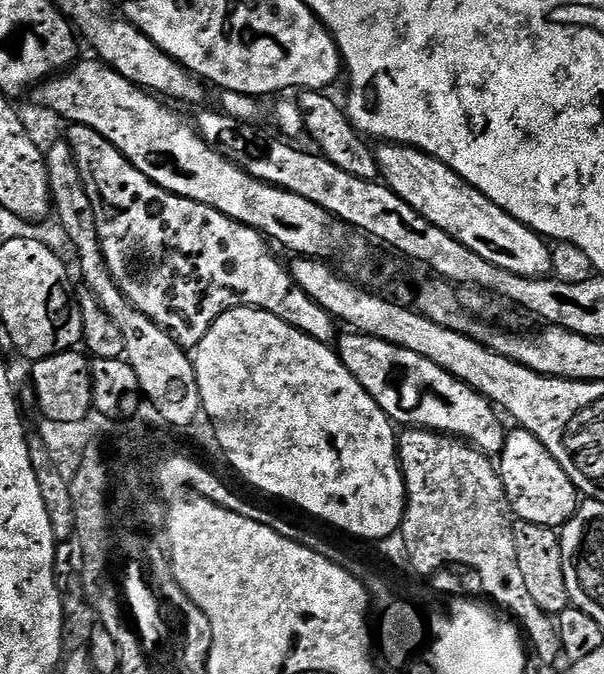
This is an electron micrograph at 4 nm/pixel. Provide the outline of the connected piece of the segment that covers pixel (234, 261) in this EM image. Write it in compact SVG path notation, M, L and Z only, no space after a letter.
M73 124L67 130L66 139L74 150L78 170L90 194L98 222L102 254L114 282L135 308L142 310L142 314L146 314L146 318L150 318L160 328L166 328L185 350L196 349L202 338L206 338L212 323L222 314L238 307L261 308L264 312L272 312L282 318L282 322L323 344L331 345L337 339L338 322L322 306L318 306L318 302L314 302L306 290L296 285L289 265L283 264L272 253L273 245L264 233L239 224L234 218L202 202L162 190L162 186L150 182L142 170L135 168L117 148L106 142L102 134L81 124Z

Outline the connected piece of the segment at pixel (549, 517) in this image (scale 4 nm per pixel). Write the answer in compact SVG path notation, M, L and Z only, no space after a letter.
M517 427L504 437L504 448L498 457L498 471L508 495L509 509L519 519L534 522L538 526L559 529L575 513L578 493L570 482L566 470L554 462L550 450L534 438L525 428Z

